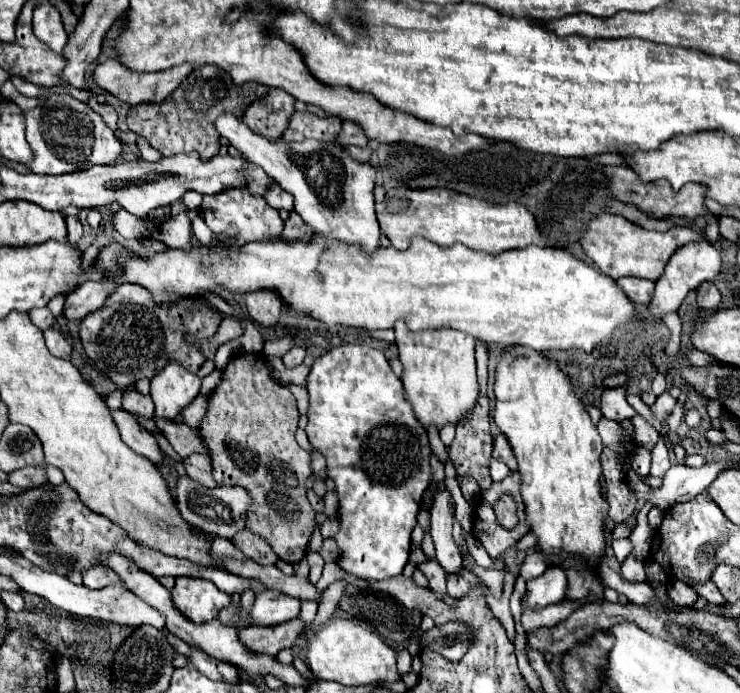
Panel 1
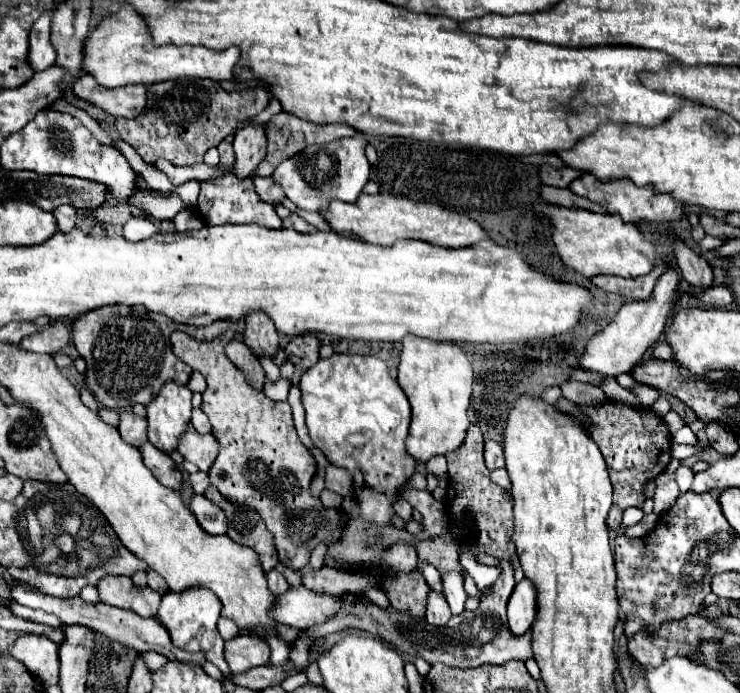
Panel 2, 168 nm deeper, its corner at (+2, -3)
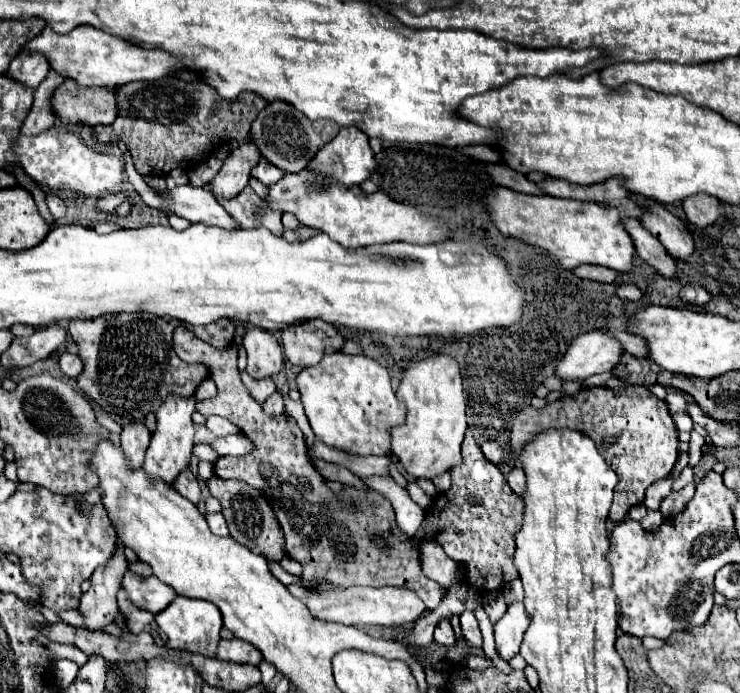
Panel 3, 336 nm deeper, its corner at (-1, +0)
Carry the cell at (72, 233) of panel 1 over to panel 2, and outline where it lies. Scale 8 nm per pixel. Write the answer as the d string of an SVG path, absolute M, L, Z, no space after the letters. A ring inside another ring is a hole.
M64 205L64 207L58 207L56 211L54 211L54 217L56 217L56 221L58 221L58 229L62 231L62 233L68 233L68 231L72 231L74 227L76 227L76 209L72 207L72 205Z

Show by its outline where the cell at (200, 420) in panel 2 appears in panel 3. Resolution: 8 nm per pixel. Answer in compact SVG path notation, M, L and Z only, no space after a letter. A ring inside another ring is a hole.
M209 416L205 426L207 426L215 436L227 436L227 434L239 434L239 432L241 432L235 424L231 424L229 420L219 418L219 416Z

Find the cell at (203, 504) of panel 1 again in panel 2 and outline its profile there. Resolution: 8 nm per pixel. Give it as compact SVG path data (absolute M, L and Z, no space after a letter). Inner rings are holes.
M194 493L188 507L190 507L190 511L194 513L194 517L198 519L200 527L206 533L210 533L210 535L224 535L228 531L226 513L216 503L206 499L204 495Z

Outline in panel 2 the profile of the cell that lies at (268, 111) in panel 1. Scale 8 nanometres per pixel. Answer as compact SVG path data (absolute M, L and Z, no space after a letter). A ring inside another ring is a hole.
M248 123L240 127L234 133L234 153L236 153L236 165L234 175L244 179L250 177L256 165L266 157L266 129L258 123Z

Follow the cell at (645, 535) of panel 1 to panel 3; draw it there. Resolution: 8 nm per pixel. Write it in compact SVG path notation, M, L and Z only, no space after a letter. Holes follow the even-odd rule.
M686 466L680 475L674 480L672 490L678 491L685 487L687 484L694 481L694 474L691 467Z

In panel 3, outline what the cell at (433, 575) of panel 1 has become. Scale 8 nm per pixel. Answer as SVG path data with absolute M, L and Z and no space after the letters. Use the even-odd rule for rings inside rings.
M441 620L435 628L435 642L445 646L445 648L451 648L455 644L455 634L453 634L453 628L449 624L449 620Z

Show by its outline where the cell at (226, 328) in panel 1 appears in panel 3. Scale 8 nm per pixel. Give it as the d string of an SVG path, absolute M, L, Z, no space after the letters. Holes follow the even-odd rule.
M181 326L175 330L173 348L181 360L207 364L209 376L219 388L217 398L197 402L195 410L203 416L215 414L231 420L255 444L255 450L243 458L219 458L215 462L215 476L239 478L263 490L285 532L285 552L303 566L299 574L303 584L317 586L321 582L331 582L341 588L409 588L425 602L427 610L437 608L445 590L421 574L419 540L411 540L401 532L395 522L395 512L391 512L391 502L375 490L349 486L349 498L339 498L337 492L327 488L307 456L305 438L297 422L287 414L267 416L261 404L255 402L243 386L237 370L237 348L233 344L225 350L211 348Z

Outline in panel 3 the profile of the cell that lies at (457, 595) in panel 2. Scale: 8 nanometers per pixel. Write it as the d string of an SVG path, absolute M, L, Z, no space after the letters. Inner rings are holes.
M465 610L461 614L461 628L463 628L463 636L465 640L473 646L473 648L481 648L483 644L483 638L481 638L481 630L479 630L479 624L477 624L477 618L471 610Z

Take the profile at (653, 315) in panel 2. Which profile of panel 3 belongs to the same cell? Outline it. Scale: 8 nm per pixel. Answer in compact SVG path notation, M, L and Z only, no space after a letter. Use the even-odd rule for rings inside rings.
M587 332L569 344L569 350L555 368L555 376L563 382L575 382L593 374L611 372L621 354L623 348L615 338L601 332Z

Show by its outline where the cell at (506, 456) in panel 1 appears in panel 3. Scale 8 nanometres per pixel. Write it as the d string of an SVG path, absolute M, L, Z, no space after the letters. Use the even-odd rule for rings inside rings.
M493 440L483 442L483 444L481 444L481 450L483 450L483 454L485 454L485 458L487 458L489 462L499 462L501 456L503 456L503 448L501 448L497 442L493 442Z

